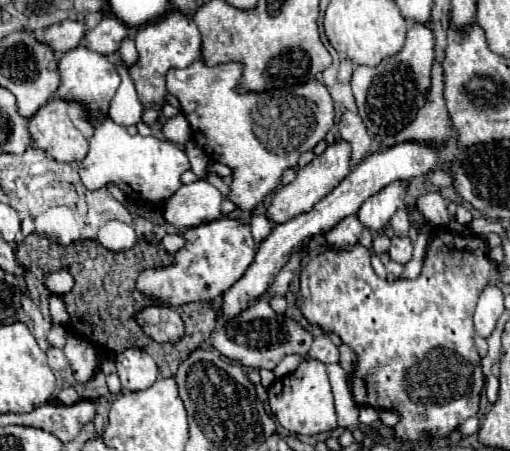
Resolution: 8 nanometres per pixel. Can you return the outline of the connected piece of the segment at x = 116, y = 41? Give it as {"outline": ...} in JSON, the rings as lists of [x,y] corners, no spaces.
{"outline":[[[104,17],[84,37],[84,45],[102,55],[112,55],[120,49],[122,39],[128,37],[128,27],[118,17]]]}

